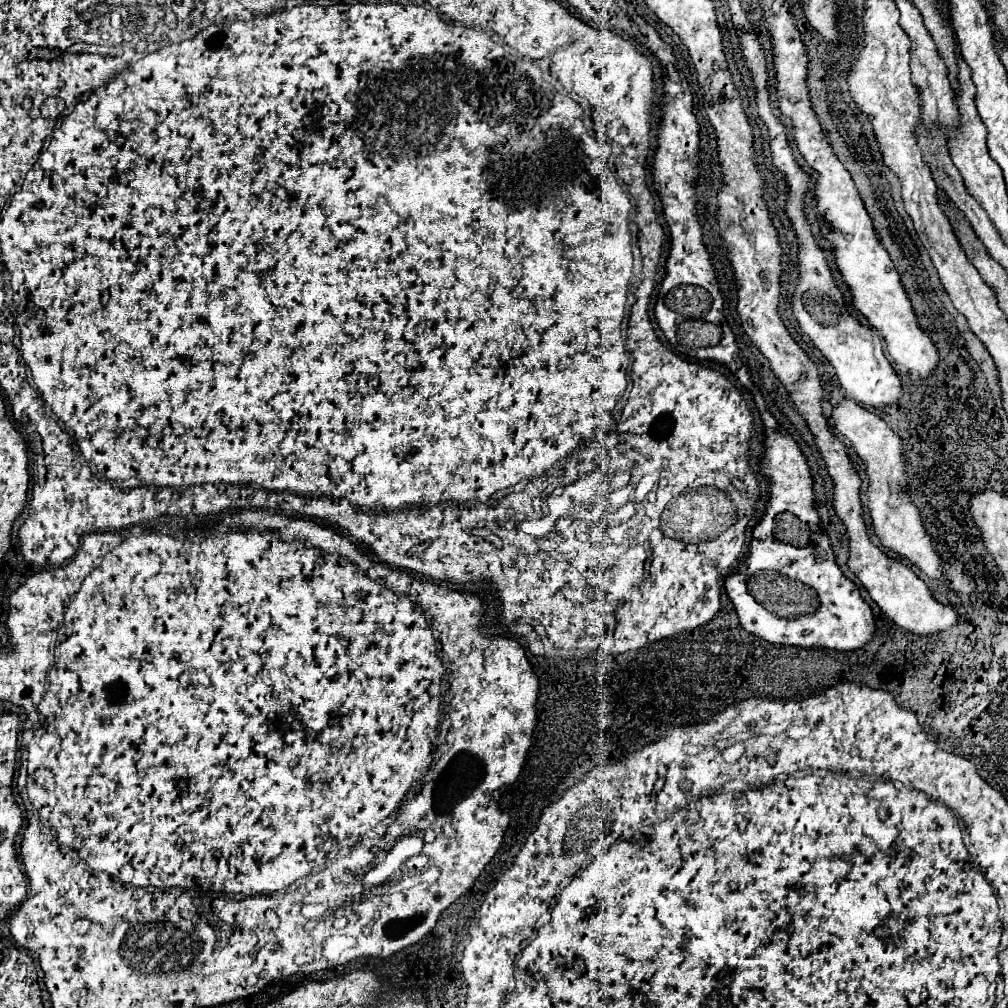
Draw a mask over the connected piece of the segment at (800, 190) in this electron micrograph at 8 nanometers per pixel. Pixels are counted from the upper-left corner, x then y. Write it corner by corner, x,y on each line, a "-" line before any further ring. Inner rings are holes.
740,32
740,54
746,62
746,68
752,74
754,90
756,90
756,106
762,122
768,128
768,142
770,142
770,156
772,166
778,168
784,178
786,186
790,190
790,196
786,200
786,216
790,218
790,224
798,238
798,284
792,294
792,312
798,322
798,328
806,332
806,336
812,340
812,344
820,350
820,354
834,366
836,376
840,380
840,386
844,392
854,398
858,404
866,406
880,406
880,404
892,404
896,396
900,396
900,378
892,370
890,362
886,360
880,344
880,334
868,326
862,326
850,312
842,298
840,288
836,286
832,272
828,268
828,262
824,258
824,252
816,246
810,224
804,218
804,196
810,194
810,178
808,174
796,164
792,148
788,146
788,130
782,124
778,116
774,116
772,106
768,102
768,88
766,88
766,62
762,56
762,48
758,42
758,34
754,32

